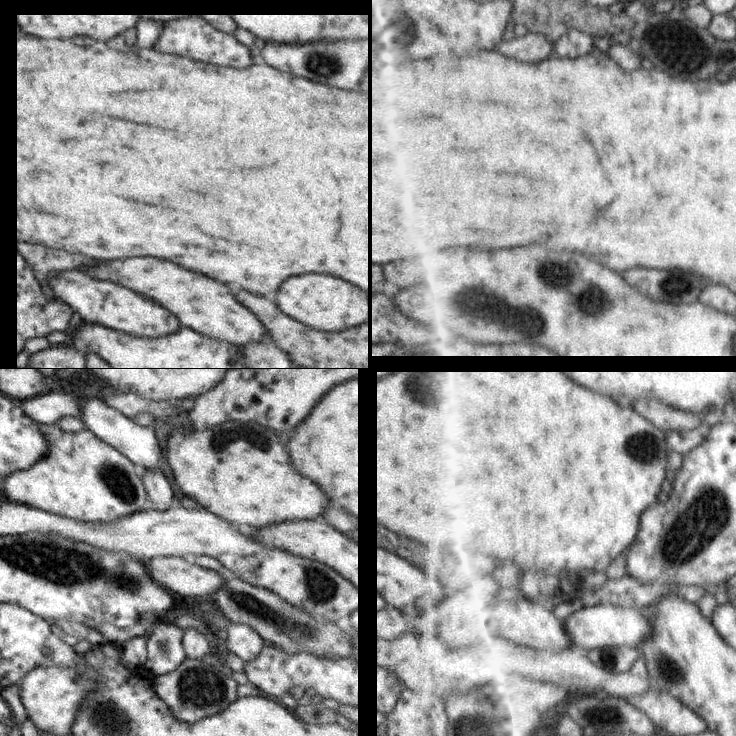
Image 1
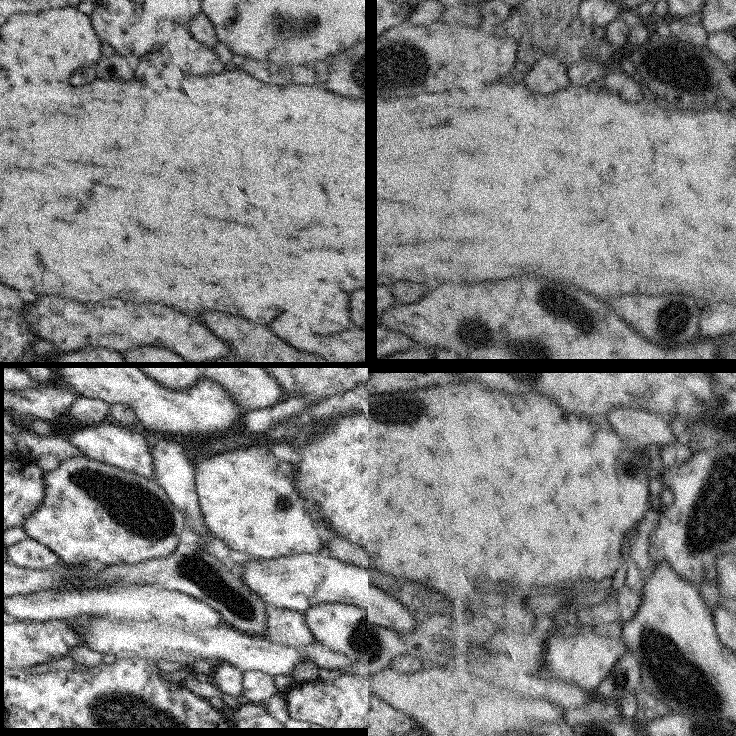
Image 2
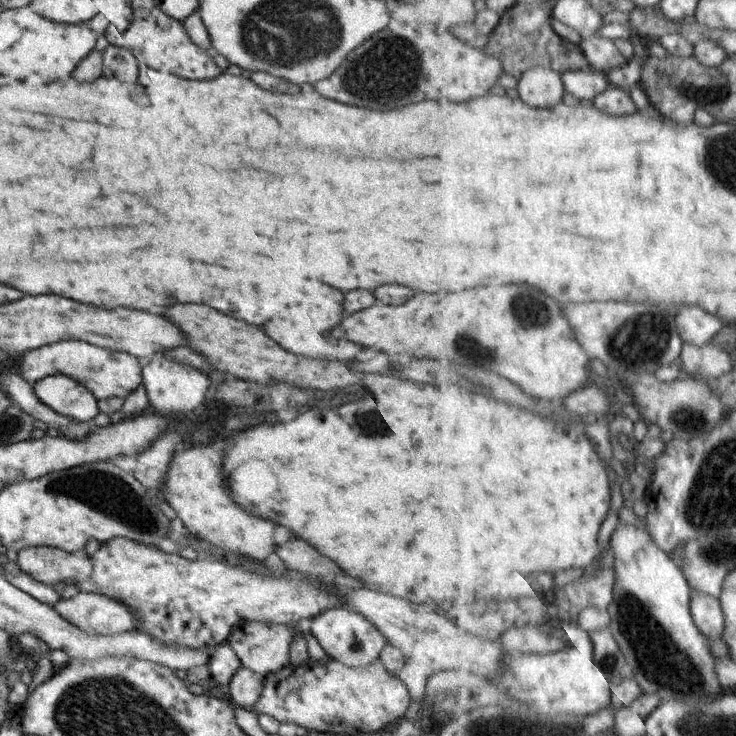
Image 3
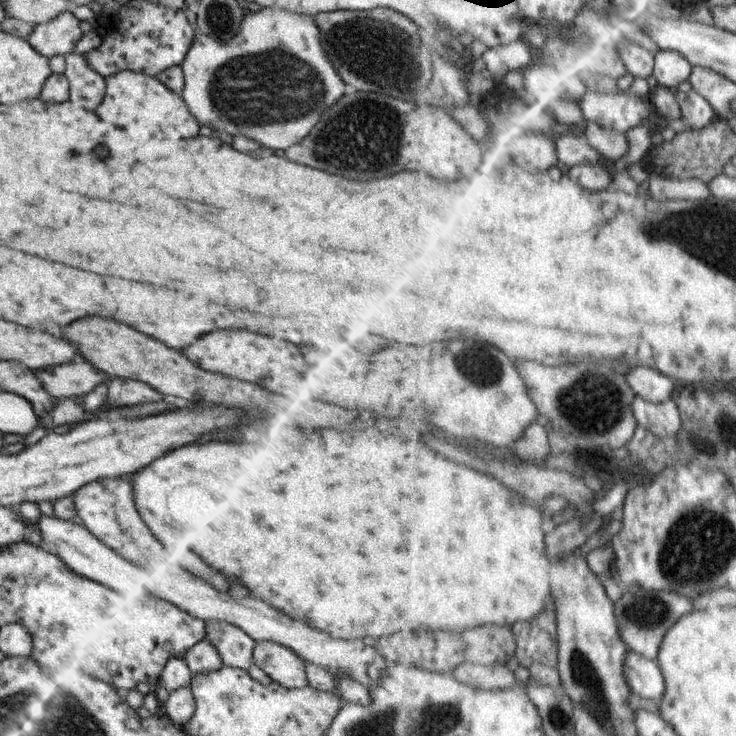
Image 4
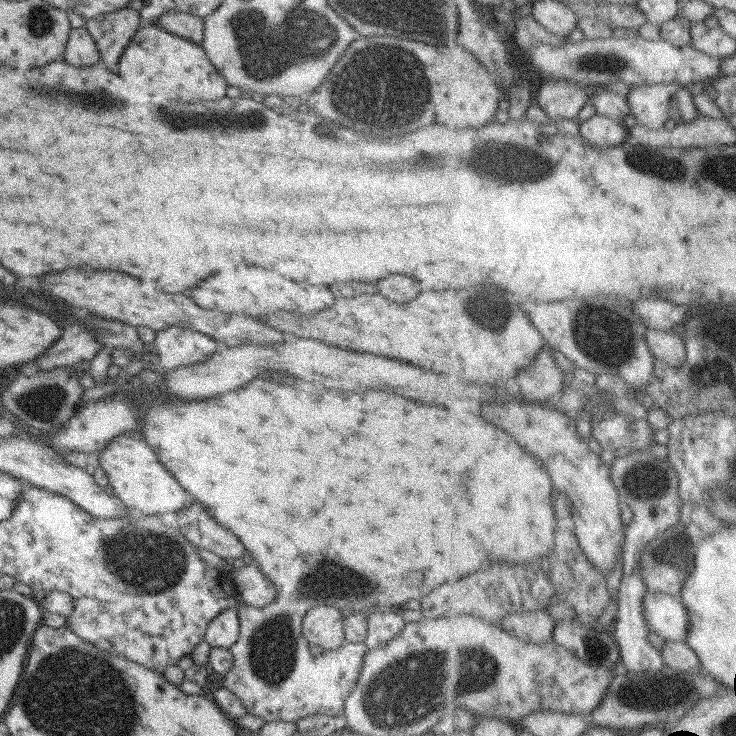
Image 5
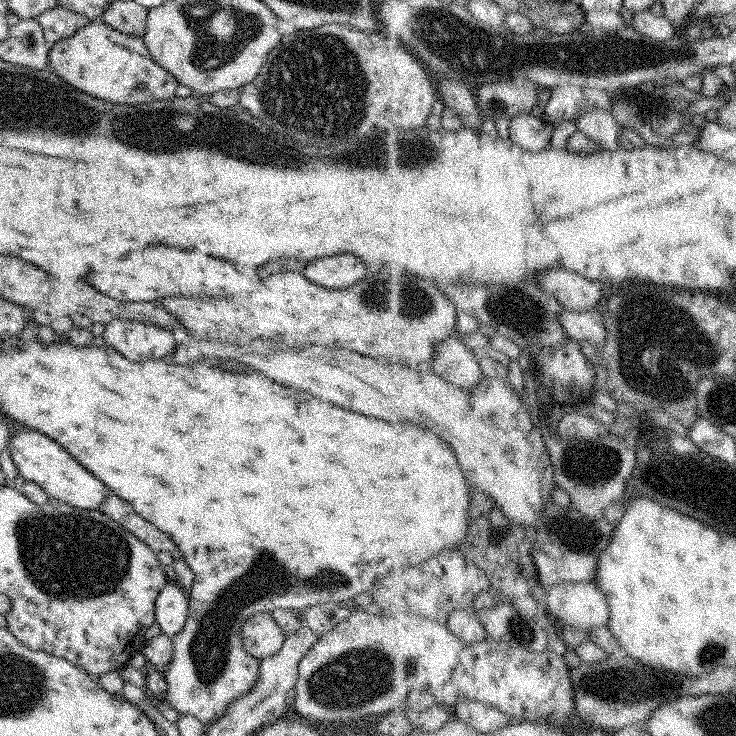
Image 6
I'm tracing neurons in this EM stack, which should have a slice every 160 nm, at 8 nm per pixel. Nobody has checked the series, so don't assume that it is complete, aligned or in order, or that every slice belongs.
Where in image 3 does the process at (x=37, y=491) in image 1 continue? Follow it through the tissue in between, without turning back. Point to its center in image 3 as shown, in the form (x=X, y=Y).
(x=61, y=510)

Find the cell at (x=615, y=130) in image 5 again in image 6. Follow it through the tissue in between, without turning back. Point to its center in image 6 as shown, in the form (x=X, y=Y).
(x=532, y=133)

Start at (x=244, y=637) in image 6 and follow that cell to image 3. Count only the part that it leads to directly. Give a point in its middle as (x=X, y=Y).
(x=346, y=637)

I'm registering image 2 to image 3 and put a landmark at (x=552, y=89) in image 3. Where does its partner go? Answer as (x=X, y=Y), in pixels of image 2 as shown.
(x=563, y=79)

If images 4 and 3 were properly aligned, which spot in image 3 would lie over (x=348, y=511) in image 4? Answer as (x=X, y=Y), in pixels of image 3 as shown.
(x=397, y=480)

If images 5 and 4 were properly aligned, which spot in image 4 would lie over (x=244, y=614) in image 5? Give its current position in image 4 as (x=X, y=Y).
(x=198, y=650)

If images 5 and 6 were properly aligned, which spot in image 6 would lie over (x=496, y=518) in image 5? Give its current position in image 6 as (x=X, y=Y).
(x=440, y=514)

